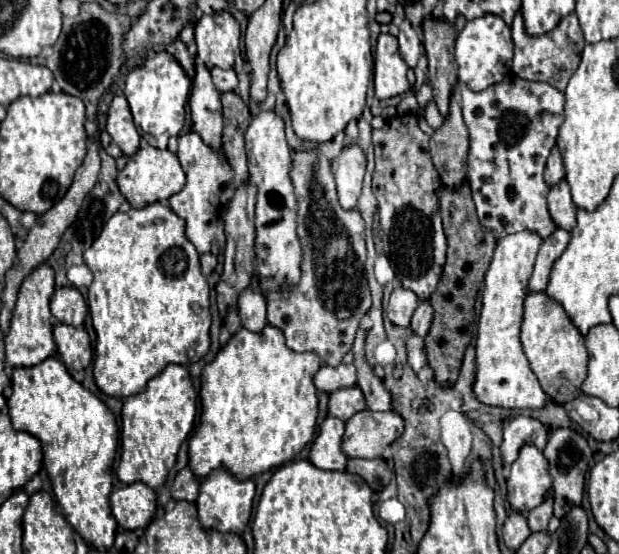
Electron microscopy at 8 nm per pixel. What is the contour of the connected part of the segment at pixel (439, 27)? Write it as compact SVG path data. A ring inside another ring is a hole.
M427 17L423 25L423 45L429 59L429 85L433 87L433 101L437 103L443 117L449 115L449 101L457 83L457 69L453 59L455 39L465 23L465 17L457 17L453 25Z

